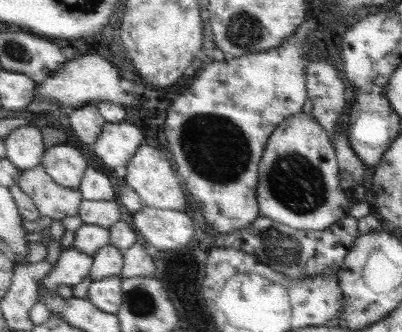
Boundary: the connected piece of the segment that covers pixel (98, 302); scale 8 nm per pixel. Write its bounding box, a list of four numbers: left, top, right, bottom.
[86,277,122,315]

